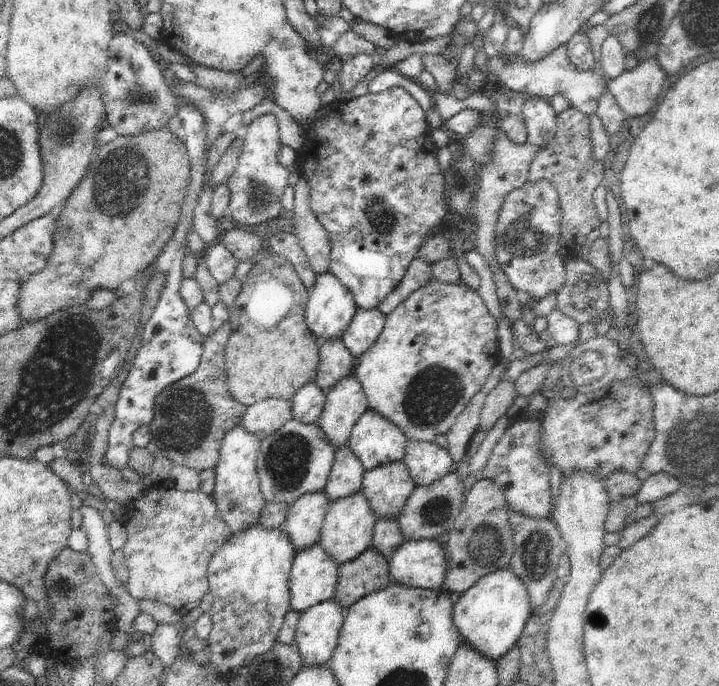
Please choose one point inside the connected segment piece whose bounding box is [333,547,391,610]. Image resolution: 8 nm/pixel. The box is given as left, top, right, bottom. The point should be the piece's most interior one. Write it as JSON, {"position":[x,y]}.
{"position":[369,572]}

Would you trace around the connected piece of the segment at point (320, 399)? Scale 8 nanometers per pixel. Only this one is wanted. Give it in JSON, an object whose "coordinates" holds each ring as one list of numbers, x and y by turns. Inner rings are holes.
{"coordinates":[[305,384,291,398,292,419,296,419,299,423,311,425,320,418,324,403,325,394,317,387,317,384]]}

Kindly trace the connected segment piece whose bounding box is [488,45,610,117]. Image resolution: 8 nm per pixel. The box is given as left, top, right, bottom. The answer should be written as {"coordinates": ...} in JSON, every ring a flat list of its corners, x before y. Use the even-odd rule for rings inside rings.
{"coordinates":[[565,45,559,46,551,52,545,59,535,63,526,63,521,54,513,63,506,63,501,54,498,57,488,59,491,77,494,83,505,86,510,91,542,97,550,100,555,94,563,94,567,102,575,109,580,109,585,115,591,117,597,114,600,97,608,90,608,78,602,70,596,70,589,66,578,66,568,60]]}

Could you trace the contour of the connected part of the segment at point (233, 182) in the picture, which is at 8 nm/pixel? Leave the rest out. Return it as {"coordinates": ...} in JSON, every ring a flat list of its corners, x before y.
{"coordinates":[[265,114,253,120,247,126,245,143,240,153,236,168,227,185,231,194,227,214,242,226,241,230,253,232,255,224,264,224,284,219,283,207,280,203,287,185,290,170,278,161,282,140,278,118,273,114]]}

